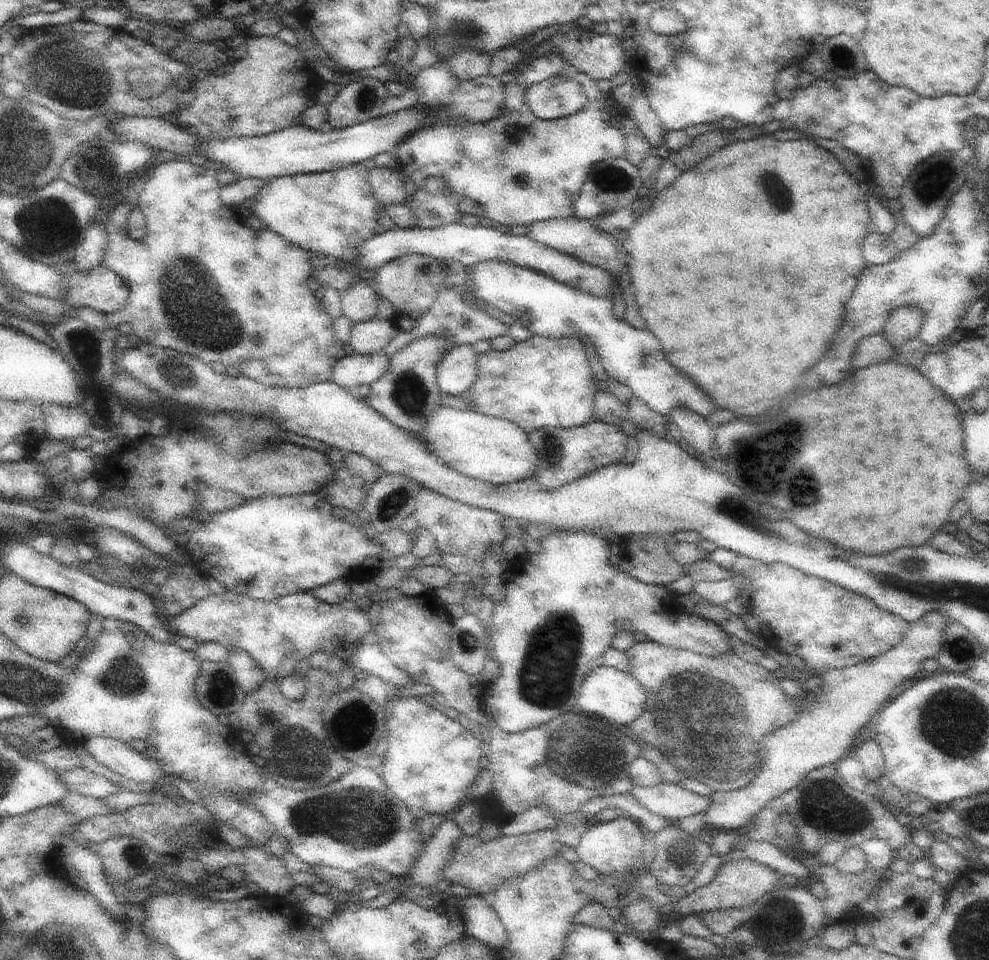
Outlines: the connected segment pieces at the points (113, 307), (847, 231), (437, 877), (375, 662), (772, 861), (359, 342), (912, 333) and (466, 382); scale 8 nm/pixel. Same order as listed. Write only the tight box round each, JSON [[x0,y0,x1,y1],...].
[[64,264,130,315],[627,135,872,416],[410,816,463,890],[350,642,418,688],[743,837,811,880],[348,317,397,355],[884,305,923,350],[437,345,479,395]]

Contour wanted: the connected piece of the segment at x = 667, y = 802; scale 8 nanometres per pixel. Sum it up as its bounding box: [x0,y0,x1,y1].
[630,781,711,821]

